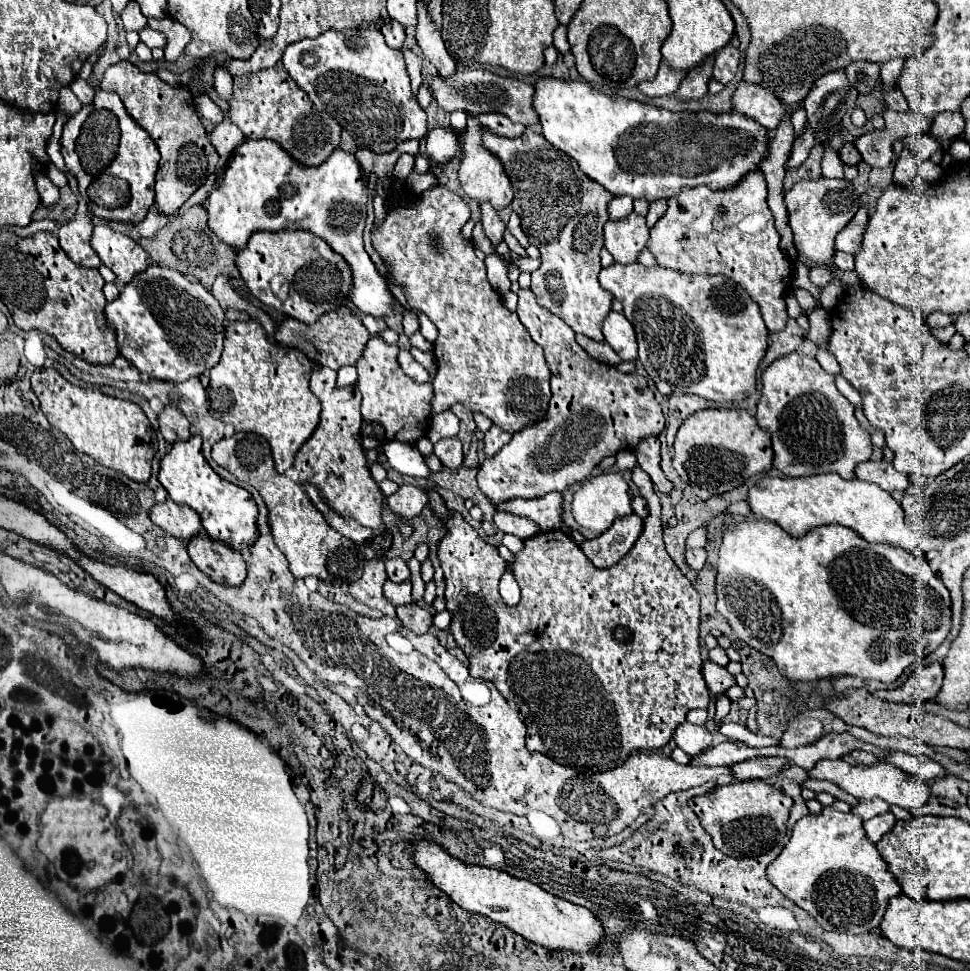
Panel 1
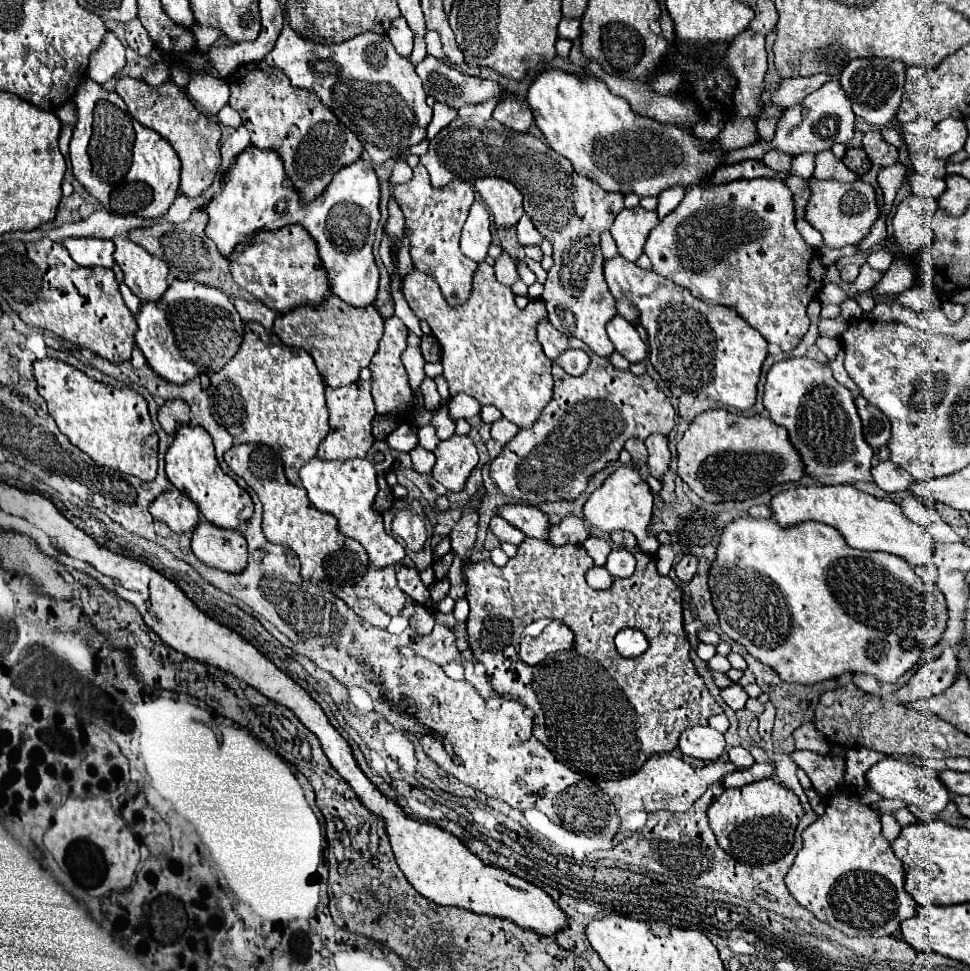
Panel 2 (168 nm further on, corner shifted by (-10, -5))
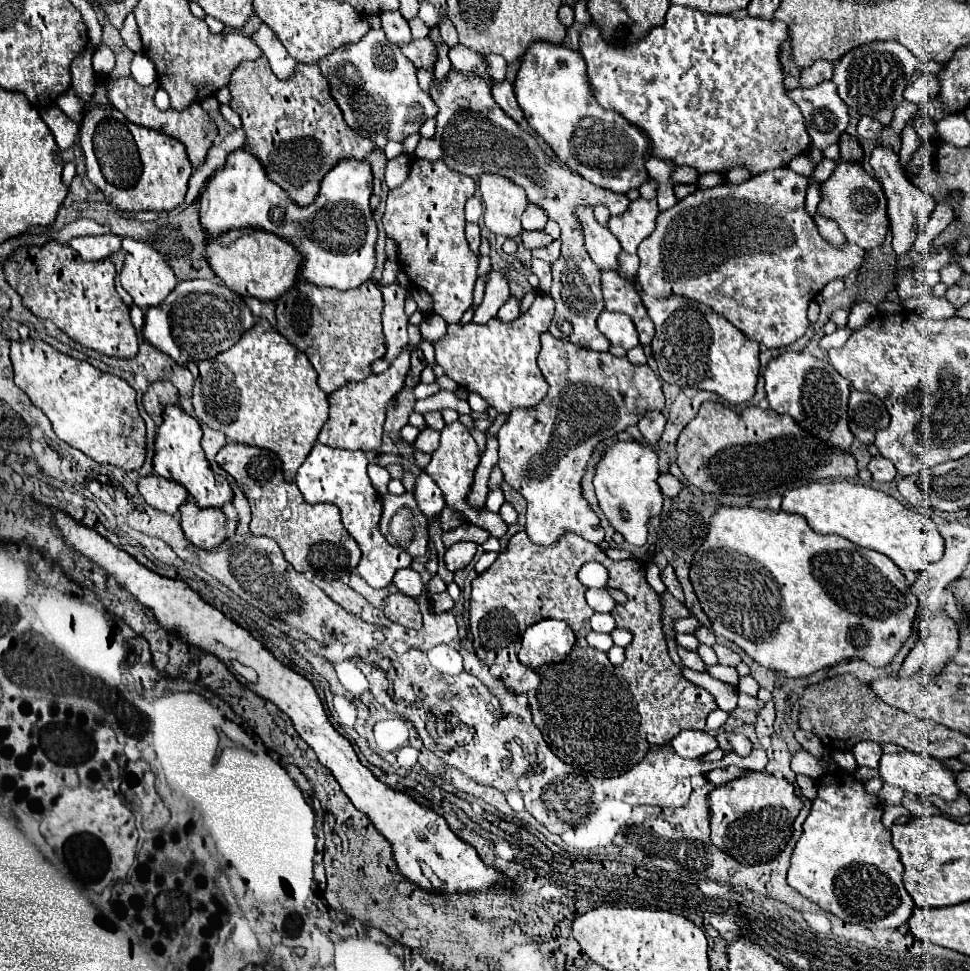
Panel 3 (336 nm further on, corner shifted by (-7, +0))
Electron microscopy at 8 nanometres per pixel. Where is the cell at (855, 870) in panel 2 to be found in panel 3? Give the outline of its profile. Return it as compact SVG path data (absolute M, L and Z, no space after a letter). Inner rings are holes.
M846 771L824 775L820 783L824 785L812 801L812 811L802 825L804 833L792 853L788 885L846 923L860 923L868 929L904 925L914 901L904 889L904 865L890 843L890 831L880 821L880 799L868 795L864 785Z

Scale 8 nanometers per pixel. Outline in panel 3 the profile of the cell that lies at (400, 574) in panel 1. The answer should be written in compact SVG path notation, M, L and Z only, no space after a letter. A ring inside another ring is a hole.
M410 567L396 571L396 575L394 575L394 585L396 585L402 593L406 593L408 597L414 597L414 599L424 591L424 583L422 583L420 575L418 575L414 569L410 569Z

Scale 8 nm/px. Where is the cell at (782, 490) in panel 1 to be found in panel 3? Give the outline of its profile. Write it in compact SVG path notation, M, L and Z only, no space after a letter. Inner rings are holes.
M852 481L810 483L784 493L782 509L806 517L818 533L832 533L850 539L852 543L888 555L900 569L922 573L930 563L944 555L944 539L936 525L922 513L904 507L894 497Z

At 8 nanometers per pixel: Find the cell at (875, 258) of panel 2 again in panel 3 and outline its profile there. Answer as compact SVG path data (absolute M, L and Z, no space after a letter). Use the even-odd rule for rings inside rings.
M782 167L760 173L740 185L722 183L712 189L698 189L672 209L660 211L654 233L638 245L640 269L636 277L642 289L652 297L676 293L706 303L746 337L756 339L768 349L794 343L810 325L806 317L810 301L826 283L858 269L866 255L866 251L854 243L834 249L820 237L814 221L804 211L806 189L808 177L794 173L790 167Z

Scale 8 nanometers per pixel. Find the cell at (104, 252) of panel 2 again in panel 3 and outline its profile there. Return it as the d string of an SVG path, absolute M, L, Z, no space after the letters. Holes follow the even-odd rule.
M116 235L102 237L74 237L68 243L84 261L100 261L120 251L120 239Z

